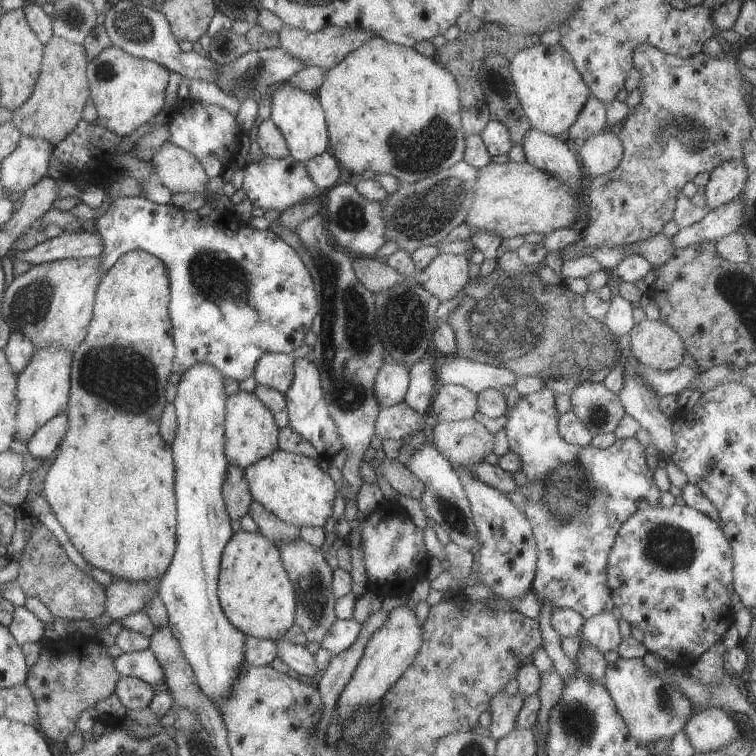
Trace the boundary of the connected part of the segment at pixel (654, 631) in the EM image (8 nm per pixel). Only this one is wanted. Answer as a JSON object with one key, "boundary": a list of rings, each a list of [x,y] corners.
{"boundary":[[[674,504],[670,507],[661,505],[656,508],[646,505],[640,508],[636,514],[629,516],[618,531],[616,542],[612,546],[608,557],[608,588],[610,588],[610,594],[612,594],[613,604],[618,606],[618,610],[621,612],[621,618],[630,623],[631,636],[642,643],[649,652],[658,654],[660,658],[664,658],[666,661],[668,660],[668,648],[670,648],[672,652],[678,652],[680,665],[691,665],[710,646],[720,642],[724,637],[724,633],[734,624],[734,611],[730,604],[735,592],[733,585],[733,548],[721,524],[718,524],[716,520],[712,520],[710,516],[702,514],[700,510],[696,510],[694,507],[686,504],[684,506]]]}

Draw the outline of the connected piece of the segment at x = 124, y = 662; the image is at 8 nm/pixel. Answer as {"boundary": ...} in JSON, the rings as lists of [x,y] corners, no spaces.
{"boundary":[[[152,649],[122,653],[114,659],[121,676],[136,677],[157,689],[165,686],[165,672]]]}

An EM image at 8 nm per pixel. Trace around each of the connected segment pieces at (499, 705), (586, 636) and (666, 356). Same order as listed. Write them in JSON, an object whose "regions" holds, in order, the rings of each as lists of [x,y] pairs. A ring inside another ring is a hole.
{"regions":[[[[502,690],[500,694],[494,695],[489,708],[491,715],[489,730],[492,738],[498,740],[516,728],[516,720],[524,706],[524,699],[524,694],[519,691],[510,695]]],[[[610,610],[600,612],[598,616],[585,621],[580,636],[583,644],[596,646],[596,650],[600,650],[602,654],[617,650],[623,639],[619,629],[619,620]]],[[[646,319],[630,331],[632,354],[637,360],[656,370],[678,368],[687,354],[684,341],[673,328],[662,322]]]]}

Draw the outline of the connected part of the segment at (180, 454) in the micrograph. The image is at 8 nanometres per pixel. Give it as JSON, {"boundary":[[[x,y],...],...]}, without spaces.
{"boundary":[[[202,363],[188,368],[181,375],[181,381],[178,384],[173,402],[177,412],[176,440],[172,443],[176,468],[177,541],[172,562],[158,582],[158,594],[166,605],[169,627],[174,638],[178,640],[184,656],[190,662],[200,690],[203,690],[215,705],[232,694],[234,682],[240,675],[240,664],[245,662],[244,650],[246,650],[247,638],[247,635],[226,618],[218,596],[222,553],[234,532],[222,496],[222,486],[227,477],[227,465],[229,464],[224,452],[225,402],[228,398],[226,388],[224,388],[224,379],[222,372],[216,370],[212,364]]]}

